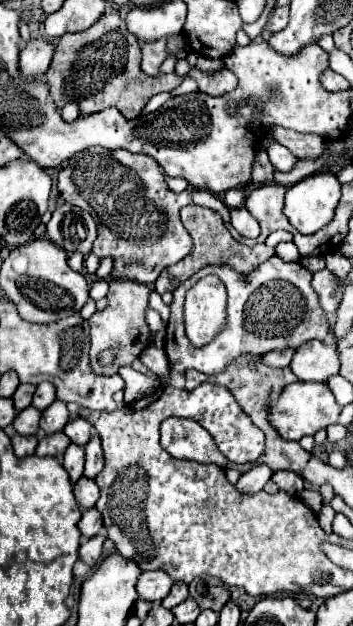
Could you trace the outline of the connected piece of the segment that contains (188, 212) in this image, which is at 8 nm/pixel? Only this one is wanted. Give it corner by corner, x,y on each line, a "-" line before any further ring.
185,206
181,210
181,222
187,228
187,232
193,238
193,250
191,254
187,254
187,258
179,260
177,264
173,264
171,268
167,266
167,270
163,270
163,274
159,274
157,282
155,282
155,290
159,294
163,292
173,292
181,282
185,282
189,276
193,276
195,272
199,272
203,266
207,264
229,264
233,266
237,272
247,274
251,272
257,264
265,262
267,258
271,258
275,254
273,248
269,248
267,244
255,244
255,246
245,246
241,242
237,242
229,230
223,226
223,220
217,212
209,210
209,208
201,208
201,206

